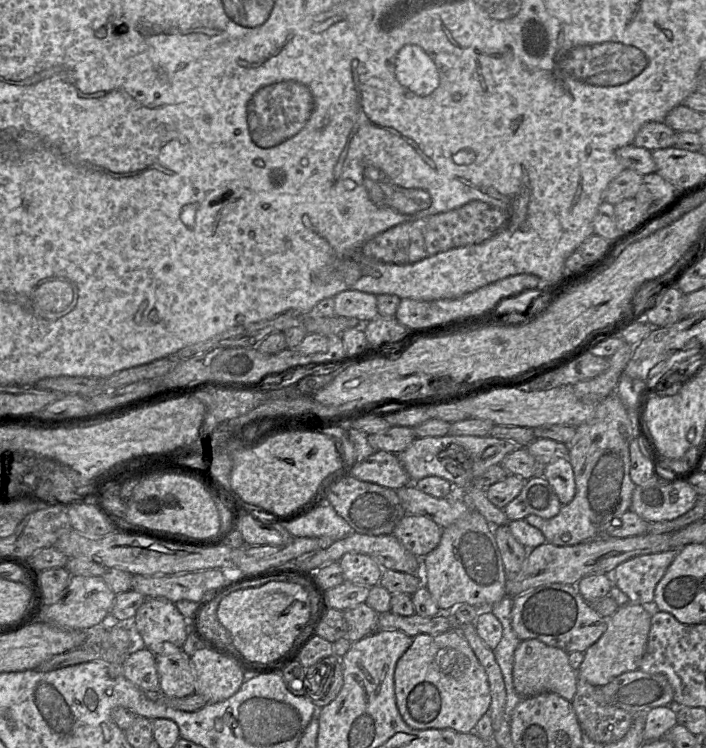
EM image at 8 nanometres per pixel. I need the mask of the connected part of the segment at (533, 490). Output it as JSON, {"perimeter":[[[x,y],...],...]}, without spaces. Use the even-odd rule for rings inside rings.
{"perimeter":[[[538,474],[525,481],[519,495],[506,505],[503,511],[509,522],[525,519],[528,515],[550,519],[559,513],[561,507],[552,486]]]}

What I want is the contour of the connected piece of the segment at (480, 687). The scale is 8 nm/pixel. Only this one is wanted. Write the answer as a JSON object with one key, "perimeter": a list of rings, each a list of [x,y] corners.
{"perimeter":[[[456,630],[441,634],[421,633],[398,659],[394,671],[394,691],[398,710],[405,723],[414,729],[451,728],[458,732],[474,732],[478,720],[488,712],[491,695],[488,676],[469,645]]]}

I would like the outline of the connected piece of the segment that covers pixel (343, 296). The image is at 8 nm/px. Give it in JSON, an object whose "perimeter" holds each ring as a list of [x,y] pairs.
{"perimeter":[[[346,290],[334,296],[335,314],[356,318],[365,324],[378,317],[377,296],[357,290]]]}

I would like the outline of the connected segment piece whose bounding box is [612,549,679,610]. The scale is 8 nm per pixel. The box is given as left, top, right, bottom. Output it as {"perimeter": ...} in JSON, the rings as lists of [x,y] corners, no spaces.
{"perimeter":[[[678,550],[639,555],[622,562],[612,572],[613,585],[628,596],[630,603],[657,610],[653,602],[655,587]]]}

